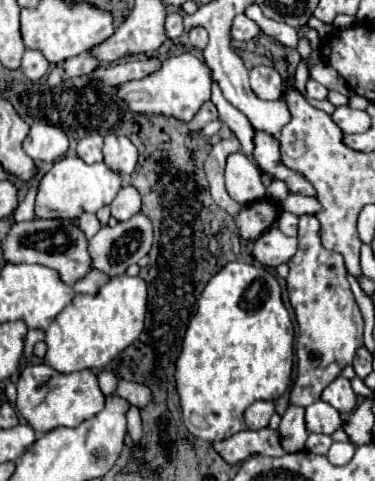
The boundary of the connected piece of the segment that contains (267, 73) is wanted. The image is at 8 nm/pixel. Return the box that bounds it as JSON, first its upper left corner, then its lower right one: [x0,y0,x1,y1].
[251,65,281,99]

